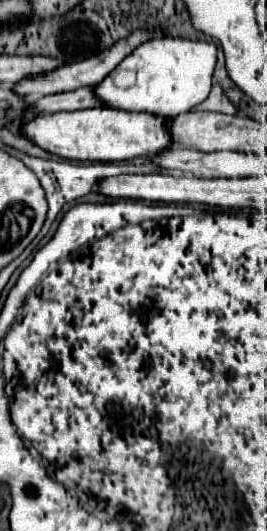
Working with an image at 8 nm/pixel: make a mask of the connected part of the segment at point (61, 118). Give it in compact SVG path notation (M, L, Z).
M94 107L82 111L60 111L38 115L20 125L18 131L28 141L44 151L74 161L124 161L132 157L148 157L172 145L164 125L168 119L160 115L124 115L124 111L108 111L108 107Z

